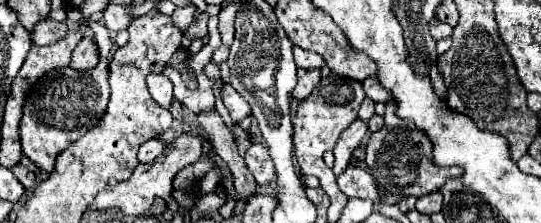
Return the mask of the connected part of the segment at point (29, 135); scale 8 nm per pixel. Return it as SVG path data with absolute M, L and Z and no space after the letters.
M90 20L89 27L100 49L99 64L93 70L83 70L83 72L75 72L73 68L63 68L47 74L35 84L23 106L23 118L19 126L23 154L47 174L51 174L57 154L61 154L71 142L87 134L87 130L91 130L107 110L107 102L109 102L107 57L112 46L110 32L101 22Z

